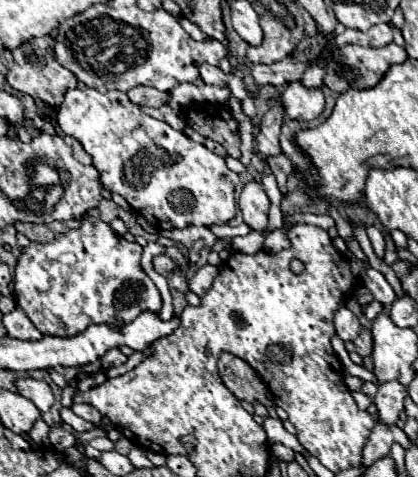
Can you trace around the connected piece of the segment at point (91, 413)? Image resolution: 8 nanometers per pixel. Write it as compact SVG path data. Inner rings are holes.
M75 402L73 404L73 412L84 420L89 420L93 424L99 424L102 420L102 415L97 408L93 408L91 404L83 404L83 402Z

